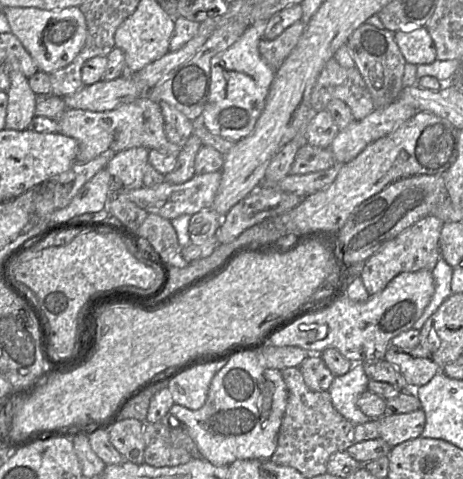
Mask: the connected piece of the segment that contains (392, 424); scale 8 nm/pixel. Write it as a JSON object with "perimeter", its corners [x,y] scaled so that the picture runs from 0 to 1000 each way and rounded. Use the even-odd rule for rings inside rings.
{"perimeter":[[[911,854],[873,864],[829,866],[819,875],[825,919],[851,933],[911,908],[920,868]]]}

